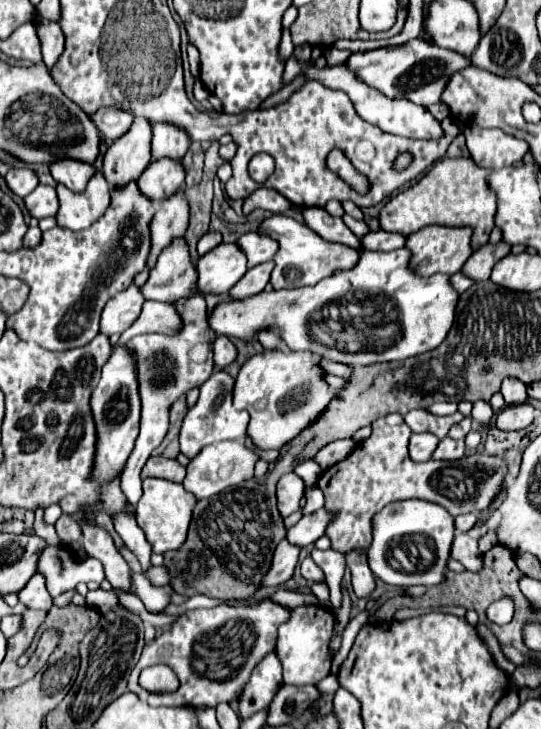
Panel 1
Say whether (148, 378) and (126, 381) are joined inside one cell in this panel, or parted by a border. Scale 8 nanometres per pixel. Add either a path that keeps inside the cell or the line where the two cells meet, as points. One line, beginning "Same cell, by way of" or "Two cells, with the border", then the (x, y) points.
Two cells, with the border (126, 461), (133, 451), (140, 432), (142, 406), (137, 361), (134, 357), (134, 352), (128, 349), (124, 343)

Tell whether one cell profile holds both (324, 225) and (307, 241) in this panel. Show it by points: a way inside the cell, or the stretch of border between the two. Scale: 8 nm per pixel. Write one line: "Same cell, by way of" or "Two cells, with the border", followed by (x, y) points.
Two cells, with the border (305, 223), (321, 238), (329, 242), (353, 247), (360, 253)

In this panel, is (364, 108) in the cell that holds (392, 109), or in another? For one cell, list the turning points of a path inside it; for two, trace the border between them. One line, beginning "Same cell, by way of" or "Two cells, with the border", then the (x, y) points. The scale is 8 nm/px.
Same cell, by way of (378, 111)

